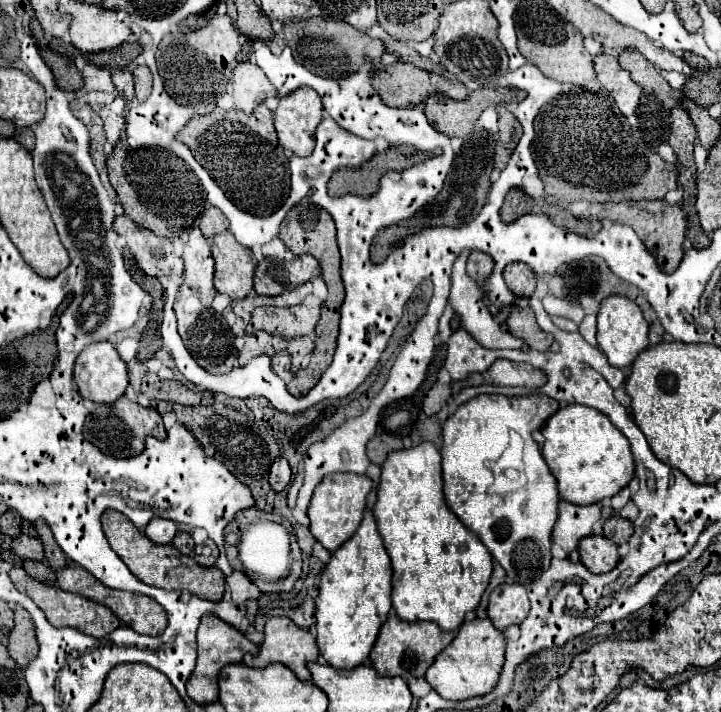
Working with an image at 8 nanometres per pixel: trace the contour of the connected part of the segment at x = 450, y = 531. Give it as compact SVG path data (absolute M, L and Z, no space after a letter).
M432 442L388 454L372 512L392 560L392 606L396 614L408 622L430 620L442 630L454 632L466 612L478 606L492 574L492 556L446 506L440 452Z

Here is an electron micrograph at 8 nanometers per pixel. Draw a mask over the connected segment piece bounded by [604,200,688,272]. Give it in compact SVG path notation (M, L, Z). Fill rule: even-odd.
M664 200L654 202L620 202L620 204L604 204L606 218L614 222L628 224L636 230L638 236L642 236L642 242L648 246L648 250L658 258L658 264L664 272L674 272L684 256L684 238L688 230L686 212L678 204L666 204Z

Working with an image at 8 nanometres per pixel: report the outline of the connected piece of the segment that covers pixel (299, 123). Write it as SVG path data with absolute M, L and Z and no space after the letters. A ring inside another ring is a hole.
M308 86L296 88L292 94L280 98L280 104L274 112L278 140L288 152L296 156L308 156L314 150L314 130L320 120L320 96Z

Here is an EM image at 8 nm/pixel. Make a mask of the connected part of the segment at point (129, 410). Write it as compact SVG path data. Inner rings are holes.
M126 396L118 398L114 404L98 404L94 410L92 420L88 420L88 432L84 432L86 438L104 454L108 456L136 456L144 452L144 438L148 434L166 436L166 430L162 426L162 418L154 408L144 408L136 402L130 402Z

